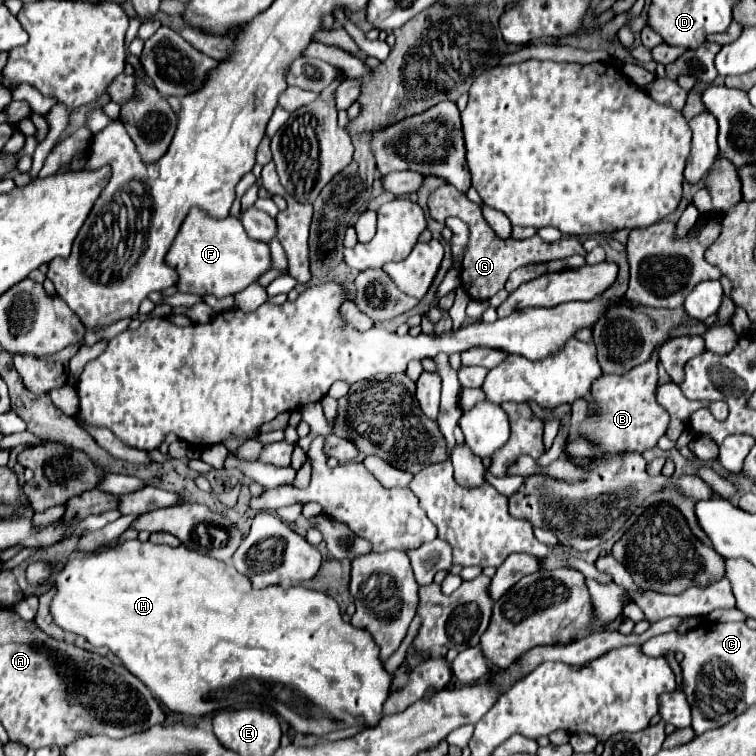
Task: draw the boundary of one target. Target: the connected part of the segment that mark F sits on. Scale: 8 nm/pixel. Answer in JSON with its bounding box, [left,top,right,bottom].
[166,209,272,297]

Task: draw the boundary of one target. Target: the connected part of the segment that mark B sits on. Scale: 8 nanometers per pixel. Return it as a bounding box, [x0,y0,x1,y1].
[570,343,670,453]

